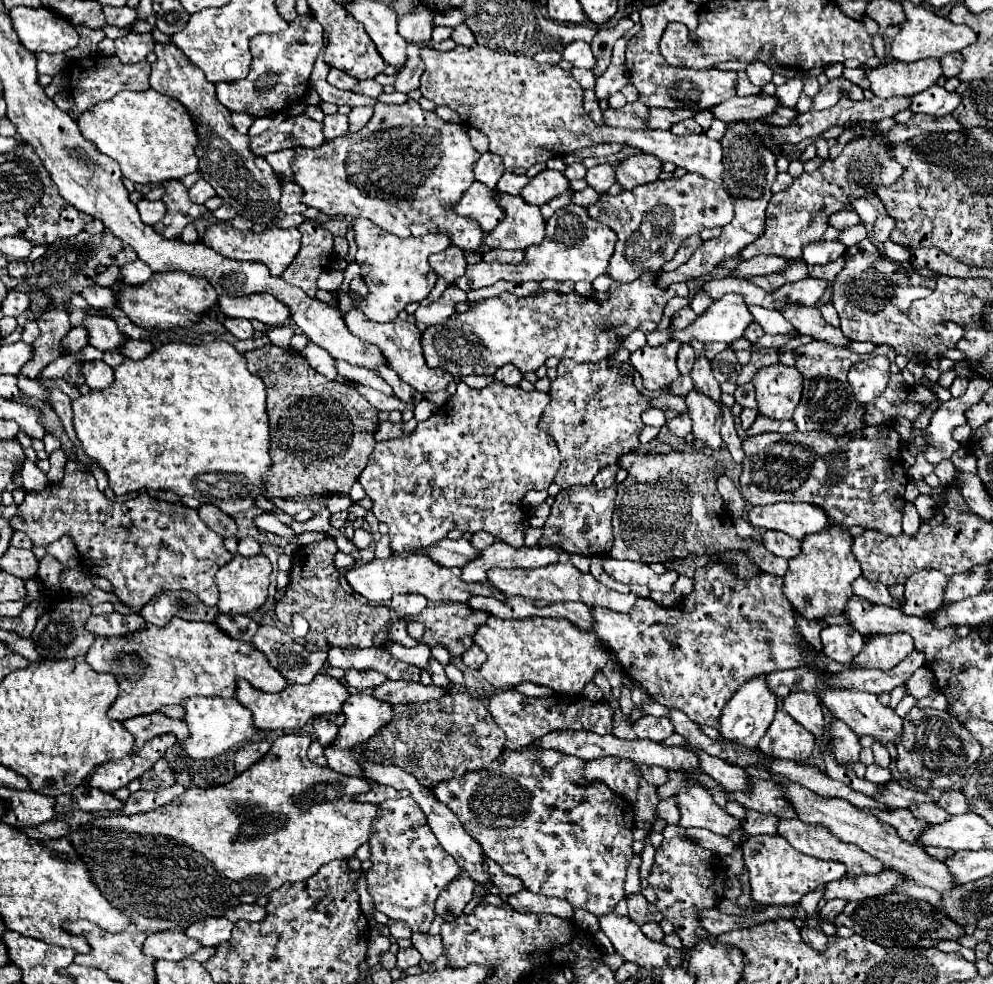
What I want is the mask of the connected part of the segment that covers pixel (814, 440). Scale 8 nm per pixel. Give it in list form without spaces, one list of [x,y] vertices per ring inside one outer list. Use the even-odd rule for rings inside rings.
[[[866,427],[854,431],[854,435],[832,437],[822,431],[800,433],[792,431],[788,435],[764,433],[742,441],[746,457],[740,475],[740,491],[744,499],[752,505],[770,505],[778,501],[802,501],[822,507],[830,521],[840,523],[844,529],[860,525],[864,529],[874,529],[884,535],[902,533],[902,513],[904,513],[904,487],[908,483],[902,467],[900,455],[900,435],[894,427]]]

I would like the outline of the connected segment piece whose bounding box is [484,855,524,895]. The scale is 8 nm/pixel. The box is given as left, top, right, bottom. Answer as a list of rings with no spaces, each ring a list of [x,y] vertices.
[[[484,855],[484,871],[488,871],[490,881],[500,889],[500,893],[504,895],[514,895],[518,891],[524,889],[524,885],[520,883],[520,879],[514,879],[512,875],[506,875],[498,863],[492,863],[492,859],[488,859]]]

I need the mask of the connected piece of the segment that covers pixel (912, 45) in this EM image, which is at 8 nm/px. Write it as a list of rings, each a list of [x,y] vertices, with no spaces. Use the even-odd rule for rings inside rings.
[[[904,1],[902,7],[906,13],[906,21],[900,25],[900,33],[892,39],[892,45],[890,45],[890,55],[896,61],[910,63],[910,61],[918,61],[924,57],[940,59],[940,57],[960,51],[976,41],[976,33],[968,25],[952,25],[950,19],[938,17],[936,13],[928,11],[926,7],[916,7],[910,1]]]

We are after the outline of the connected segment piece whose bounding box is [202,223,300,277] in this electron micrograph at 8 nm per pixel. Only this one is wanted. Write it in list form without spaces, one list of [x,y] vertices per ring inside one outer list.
[[[214,223],[212,227],[206,229],[202,242],[226,258],[260,261],[270,269],[270,275],[280,277],[280,273],[290,265],[290,261],[296,257],[296,251],[300,249],[300,231],[292,227],[292,229],[268,229],[262,233],[254,233],[254,231],[238,231],[226,223]]]

